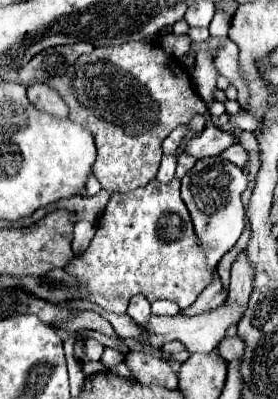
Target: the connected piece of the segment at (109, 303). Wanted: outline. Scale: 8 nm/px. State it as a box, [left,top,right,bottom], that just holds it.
[67,179,217,315]

